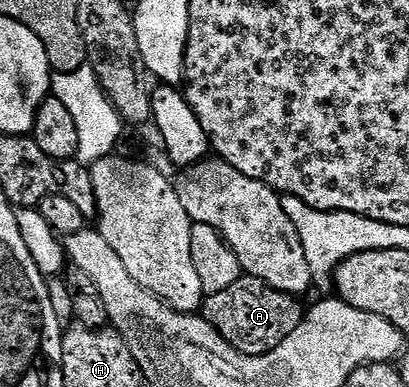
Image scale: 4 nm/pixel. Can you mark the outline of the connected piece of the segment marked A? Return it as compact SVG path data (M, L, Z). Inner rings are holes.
M244 276L224 288L224 292L205 295L200 314L232 348L242 354L260 355L272 352L289 334L296 332L304 317L298 302L295 295L273 290L264 280Z

